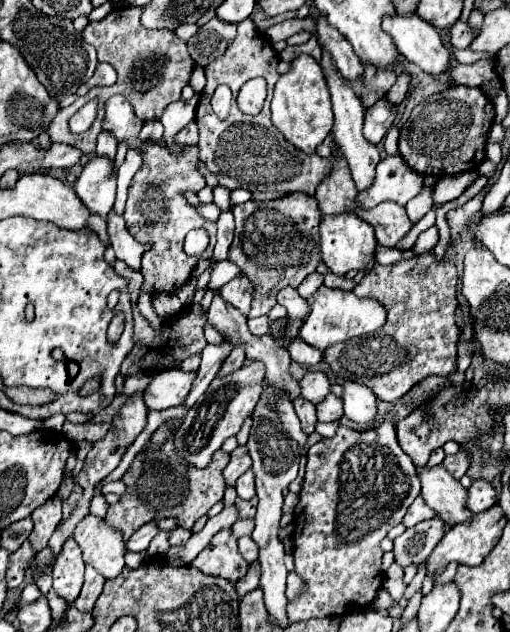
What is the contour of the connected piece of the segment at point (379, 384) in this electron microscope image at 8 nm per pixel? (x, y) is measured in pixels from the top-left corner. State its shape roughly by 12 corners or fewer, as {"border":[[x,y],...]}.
{"border":[[377,263],[353,293],[377,333],[331,345],[339,379],[395,401],[431,375],[461,381],[457,269]]}

